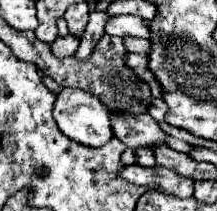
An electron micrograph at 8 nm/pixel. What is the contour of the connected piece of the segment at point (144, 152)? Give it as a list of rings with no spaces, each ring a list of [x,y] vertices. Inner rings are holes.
[[[135,147],[135,163],[141,167],[155,167],[155,149],[153,147]]]

